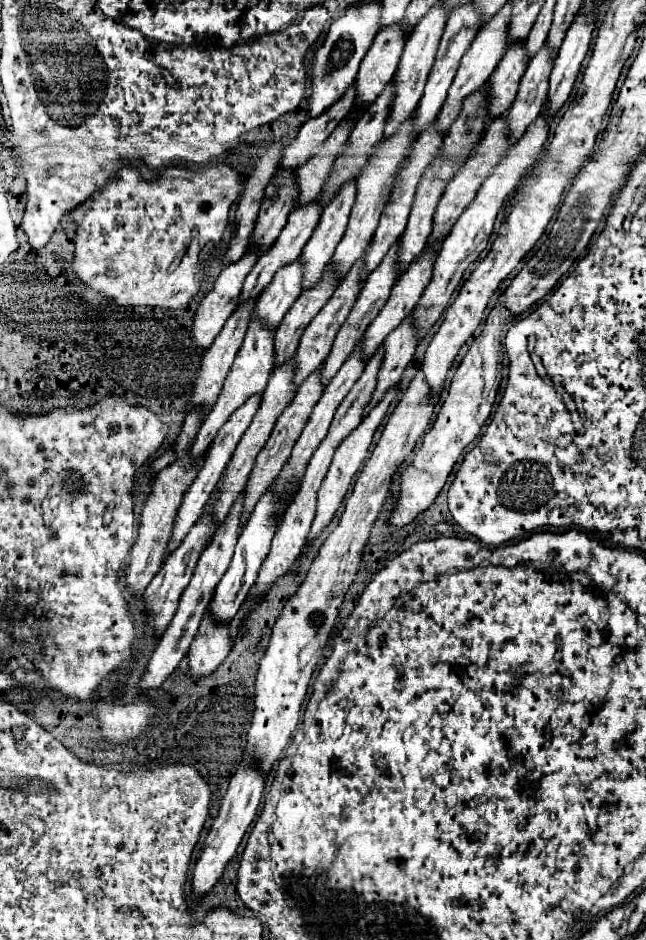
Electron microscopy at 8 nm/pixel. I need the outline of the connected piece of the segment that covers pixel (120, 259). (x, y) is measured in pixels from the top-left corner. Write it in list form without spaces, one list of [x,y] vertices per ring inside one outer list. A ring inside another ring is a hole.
[[[214,164],[214,166],[202,166],[202,168],[194,168],[194,170],[186,170],[186,168],[166,168],[162,170],[162,174],[158,176],[158,180],[154,182],[144,182],[138,176],[138,170],[126,166],[118,172],[118,176],[114,180],[110,180],[110,184],[98,192],[94,196],[92,206],[86,210],[84,218],[80,220],[80,228],[78,228],[78,236],[76,236],[76,258],[74,258],[74,270],[80,276],[80,280],[86,286],[92,286],[100,292],[104,292],[108,298],[112,298],[116,304],[126,304],[126,306],[134,306],[134,304],[142,304],[142,306],[160,306],[160,308],[188,308],[190,300],[198,294],[198,290],[202,288],[202,250],[210,244],[220,244],[222,234],[226,230],[228,224],[228,212],[230,206],[234,204],[234,200],[240,196],[242,192],[242,182],[238,178],[238,172],[224,166],[224,164]]]

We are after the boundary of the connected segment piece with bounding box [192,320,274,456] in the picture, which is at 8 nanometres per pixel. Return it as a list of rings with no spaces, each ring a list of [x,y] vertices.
[[[256,320],[250,324],[250,328],[246,332],[246,338],[244,338],[244,344],[242,344],[240,352],[236,354],[236,360],[234,360],[234,364],[232,364],[232,368],[230,368],[230,372],[224,380],[218,402],[214,404],[212,412],[208,414],[204,424],[200,426],[200,434],[196,434],[196,440],[192,444],[192,456],[204,456],[208,452],[210,444],[214,442],[218,430],[226,424],[228,416],[232,416],[232,412],[236,408],[240,408],[240,404],[244,404],[244,400],[248,400],[248,396],[254,396],[256,392],[264,392],[264,388],[268,384],[268,378],[270,378],[270,372],[274,368],[272,340],[274,340],[274,332],[268,332],[268,328],[264,328]]]

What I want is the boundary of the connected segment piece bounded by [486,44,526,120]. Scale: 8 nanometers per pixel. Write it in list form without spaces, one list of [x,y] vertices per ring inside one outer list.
[[[514,44],[508,48],[496,70],[492,72],[490,80],[486,84],[492,84],[492,112],[488,112],[488,118],[494,120],[496,116],[502,116],[518,92],[518,82],[526,68],[526,46]]]

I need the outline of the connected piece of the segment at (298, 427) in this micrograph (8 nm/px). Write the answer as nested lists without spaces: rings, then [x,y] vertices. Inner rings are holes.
[[[316,370],[316,372],[298,388],[298,392],[296,392],[294,400],[290,402],[290,406],[278,416],[276,426],[274,426],[274,430],[272,430],[266,446],[260,450],[260,454],[258,454],[258,458],[256,458],[256,464],[254,464],[254,468],[252,468],[252,472],[250,472],[250,480],[248,480],[246,494],[244,494],[244,512],[242,512],[242,516],[240,516],[240,532],[242,532],[242,528],[246,526],[246,522],[248,522],[250,514],[252,514],[252,510],[254,510],[256,502],[260,500],[260,496],[270,488],[270,484],[276,480],[276,476],[280,474],[282,466],[286,464],[286,460],[288,460],[288,456],[290,456],[290,452],[292,452],[292,448],[294,448],[294,444],[296,444],[296,440],[298,440],[304,424],[308,422],[308,416],[310,416],[312,408],[316,406],[316,400],[320,400],[320,396],[322,396],[322,390],[320,390],[320,388],[322,388],[322,386],[320,386],[320,370]]]

